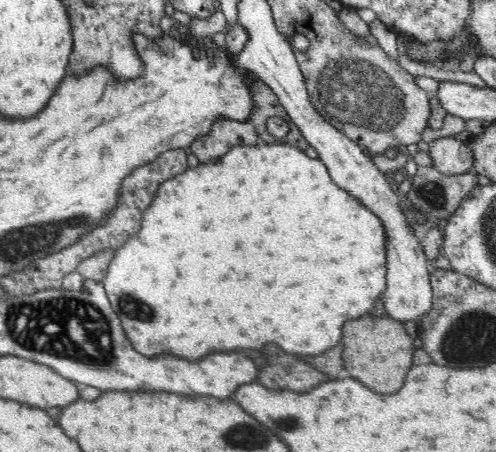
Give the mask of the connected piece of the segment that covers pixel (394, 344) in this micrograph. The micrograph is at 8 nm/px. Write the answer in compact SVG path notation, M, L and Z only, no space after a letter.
M372 314L366 318L350 320L342 330L342 358L352 378L360 380L374 392L396 394L406 384L406 374L414 366L414 354L418 350L418 342L410 336L404 322Z

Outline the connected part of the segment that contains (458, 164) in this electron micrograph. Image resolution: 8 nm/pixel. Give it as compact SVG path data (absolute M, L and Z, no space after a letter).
M454 136L444 138L436 144L424 146L432 152L432 160L436 164L436 170L440 170L446 176L464 176L474 168L474 152L470 150L468 144L458 142Z

